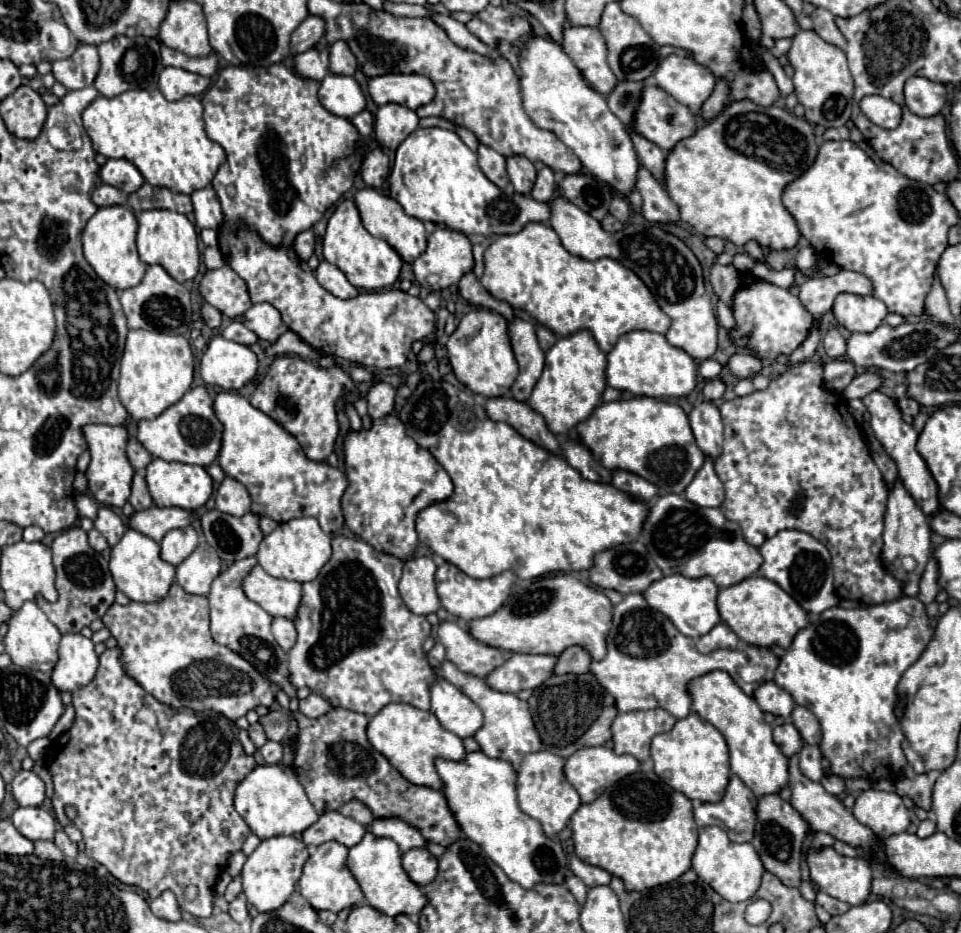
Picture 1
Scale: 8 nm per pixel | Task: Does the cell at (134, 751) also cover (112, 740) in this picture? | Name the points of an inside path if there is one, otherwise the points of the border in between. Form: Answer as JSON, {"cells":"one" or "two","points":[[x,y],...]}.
{"cells":"one","points":[[120,744]]}

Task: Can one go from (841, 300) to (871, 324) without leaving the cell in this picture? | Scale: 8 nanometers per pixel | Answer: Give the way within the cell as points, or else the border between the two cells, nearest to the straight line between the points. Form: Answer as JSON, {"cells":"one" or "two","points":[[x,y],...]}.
{"cells":"one","points":[[850,300]]}

